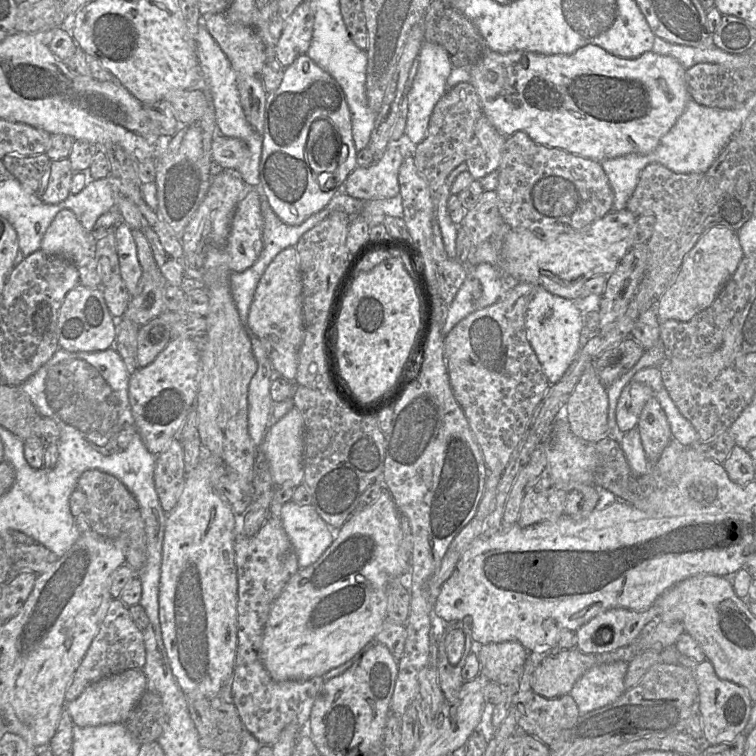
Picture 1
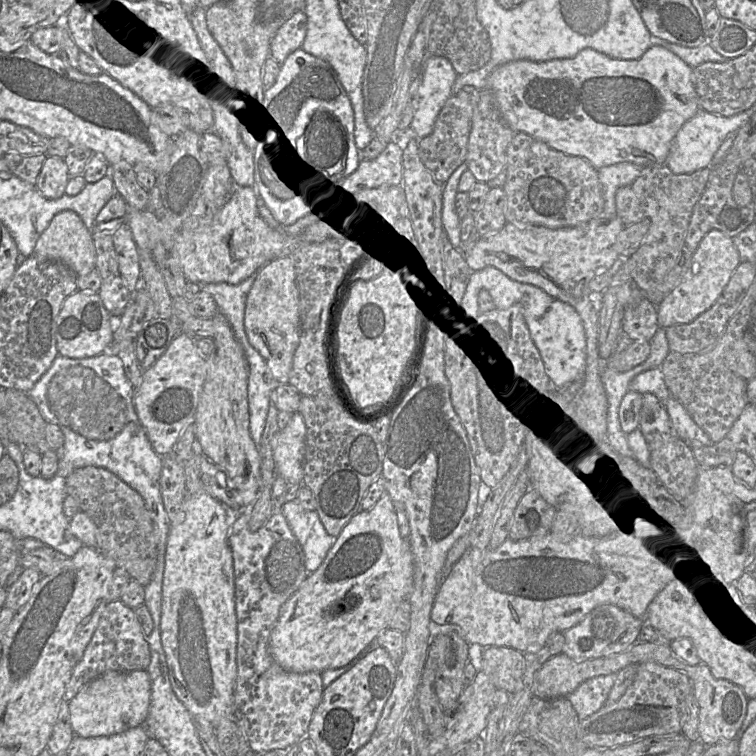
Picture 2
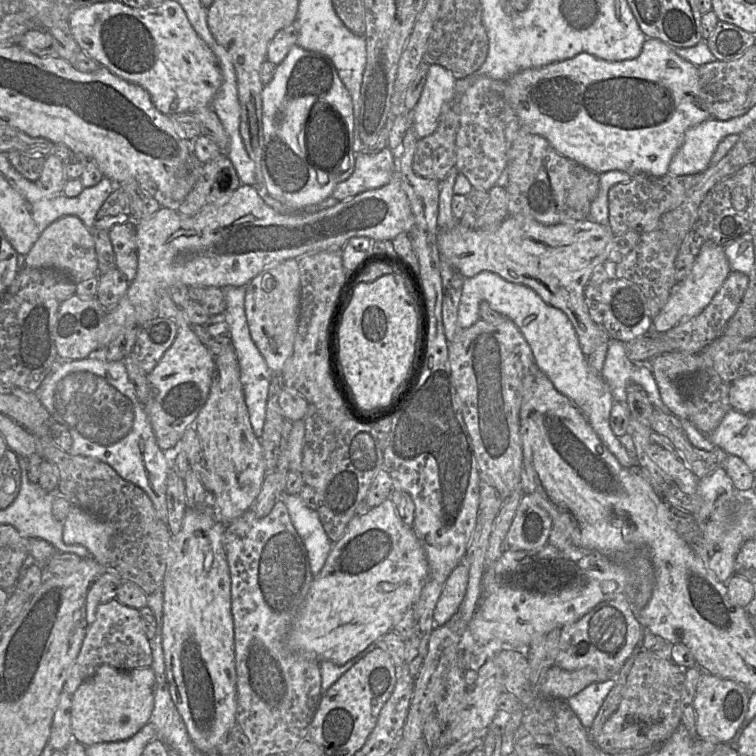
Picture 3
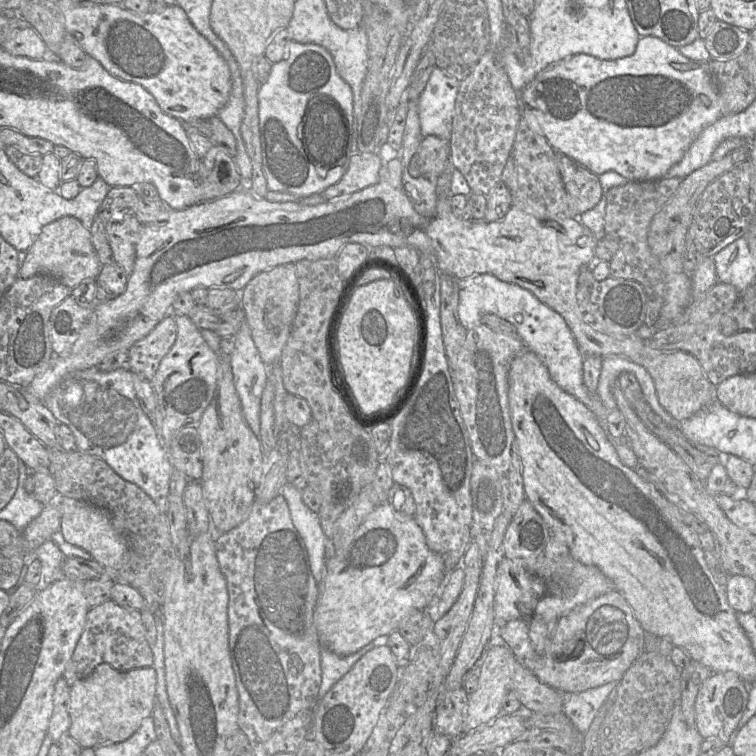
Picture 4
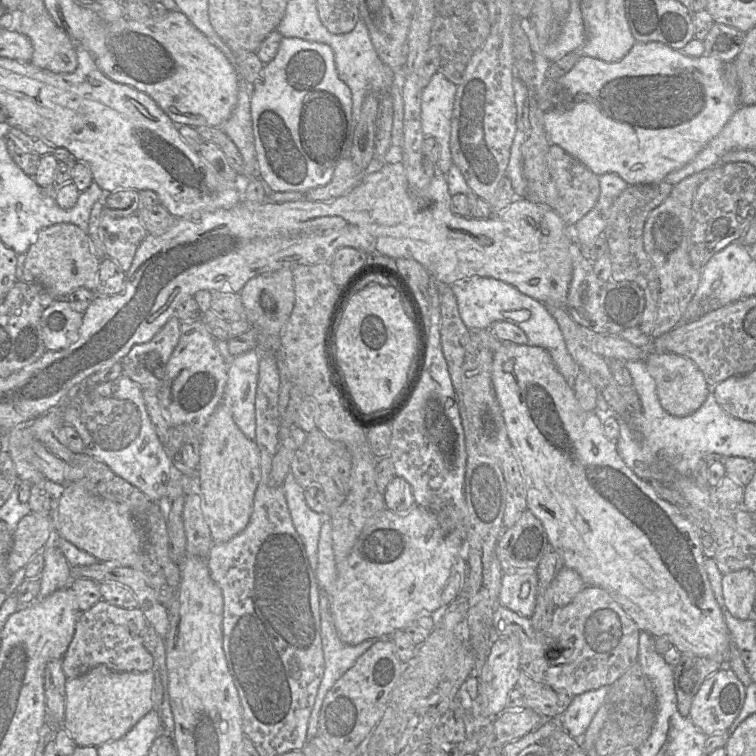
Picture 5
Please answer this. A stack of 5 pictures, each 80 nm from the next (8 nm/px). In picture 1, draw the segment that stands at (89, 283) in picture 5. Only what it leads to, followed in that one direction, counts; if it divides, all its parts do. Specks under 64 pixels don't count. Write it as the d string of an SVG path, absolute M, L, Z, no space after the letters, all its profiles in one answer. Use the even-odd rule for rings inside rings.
M68 209L57 213L45 232L40 250L64 257L79 266L95 257L95 241L75 214Z

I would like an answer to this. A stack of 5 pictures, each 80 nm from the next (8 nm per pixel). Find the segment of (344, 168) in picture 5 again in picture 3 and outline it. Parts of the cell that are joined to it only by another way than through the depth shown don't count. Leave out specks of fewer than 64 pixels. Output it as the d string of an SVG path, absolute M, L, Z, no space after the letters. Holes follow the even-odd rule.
M388 147L376 154L356 153L353 173L335 186L331 196L338 201L350 199L386 185L394 174L398 174L398 160Z

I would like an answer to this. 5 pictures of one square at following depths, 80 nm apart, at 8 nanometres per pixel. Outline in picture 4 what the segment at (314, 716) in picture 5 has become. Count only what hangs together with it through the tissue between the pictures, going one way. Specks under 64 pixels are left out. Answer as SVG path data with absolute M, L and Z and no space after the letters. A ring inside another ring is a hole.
M375 640L360 649L359 651L348 655L339 656L327 647L322 646L321 650L321 675L322 680L318 693L317 706L322 701L325 694L336 684L346 673L348 673L355 663L368 651L375 647Z

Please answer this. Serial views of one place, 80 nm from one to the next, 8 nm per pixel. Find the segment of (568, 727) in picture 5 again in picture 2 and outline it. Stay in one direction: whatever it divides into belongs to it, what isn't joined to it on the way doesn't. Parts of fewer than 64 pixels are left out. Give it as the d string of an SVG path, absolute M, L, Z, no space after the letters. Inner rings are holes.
M616 673L590 678L566 696L580 721L599 711L606 704L616 678Z

